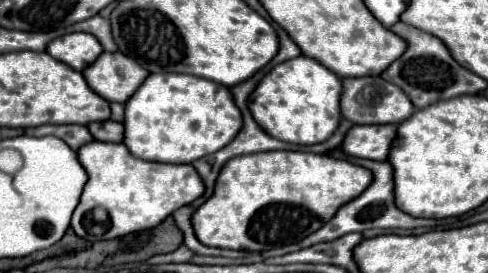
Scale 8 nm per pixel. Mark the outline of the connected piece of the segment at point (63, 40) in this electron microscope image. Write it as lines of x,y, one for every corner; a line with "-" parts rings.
71,32
53,40
47,52
75,70
85,70
103,52
101,42
89,32

